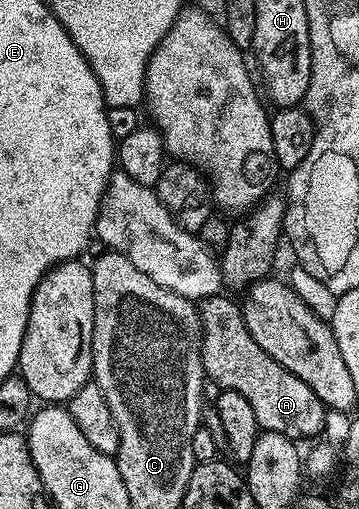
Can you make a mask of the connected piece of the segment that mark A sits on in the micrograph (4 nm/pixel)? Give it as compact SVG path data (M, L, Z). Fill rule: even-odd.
M220 292L208 298L198 299L197 313L203 326L203 341L200 344L203 373L216 382L219 390L241 392L257 416L260 431L281 432L286 438L302 440L311 438L323 430L323 401L314 394L293 372L289 372L249 332L238 301Z

